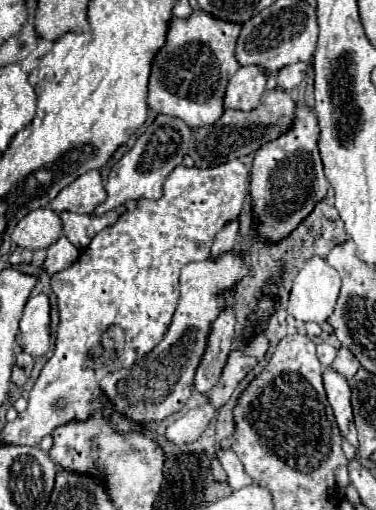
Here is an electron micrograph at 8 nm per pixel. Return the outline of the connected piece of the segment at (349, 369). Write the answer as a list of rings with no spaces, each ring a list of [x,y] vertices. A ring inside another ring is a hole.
[[[340,348],[340,350],[338,350],[338,354],[336,354],[336,358],[334,358],[334,362],[330,364],[330,368],[332,368],[332,370],[336,370],[338,374],[342,374],[346,380],[350,380],[350,378],[358,372],[360,362],[354,358],[354,354],[352,354],[350,350]]]

